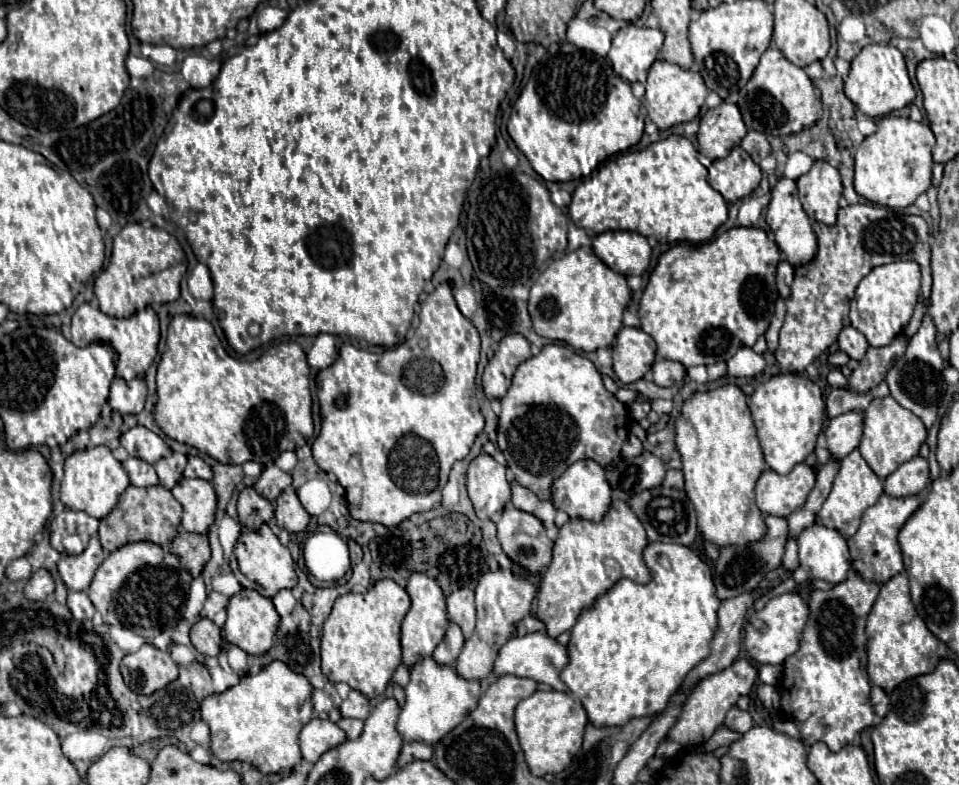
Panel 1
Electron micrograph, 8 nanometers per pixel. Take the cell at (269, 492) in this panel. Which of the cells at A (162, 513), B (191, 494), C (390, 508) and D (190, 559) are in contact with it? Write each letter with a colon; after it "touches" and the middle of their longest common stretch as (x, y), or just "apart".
A: apart
B: apart
C: apart
D: apart

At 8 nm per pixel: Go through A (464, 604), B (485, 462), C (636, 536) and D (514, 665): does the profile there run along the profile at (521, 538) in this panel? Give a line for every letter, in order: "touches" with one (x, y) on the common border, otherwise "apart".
A: apart
B: touches (503, 508)
C: touches (551, 557)
D: apart

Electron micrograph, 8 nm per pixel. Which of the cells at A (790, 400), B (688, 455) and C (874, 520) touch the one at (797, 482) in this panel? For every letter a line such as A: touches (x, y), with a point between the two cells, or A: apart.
A: touches (784, 474)
B: touches (754, 495)
C: apart

